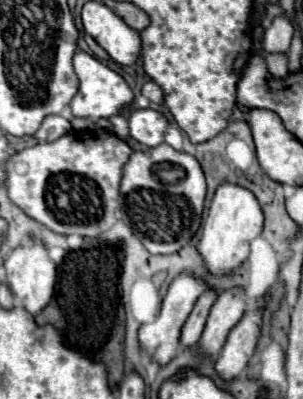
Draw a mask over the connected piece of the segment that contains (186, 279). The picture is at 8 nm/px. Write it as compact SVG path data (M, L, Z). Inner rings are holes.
M180 272L172 280L172 284L170 284L170 288L168 288L168 292L164 296L162 310L160 310L158 318L152 324L140 326L140 344L142 344L142 350L146 354L150 354L152 358L156 358L158 364L166 364L166 362L170 362L176 356L176 352L178 352L178 340L180 340L180 332L182 332L182 324L186 322L186 316L192 312L198 296L204 290L206 290L206 284L200 278L196 278L196 276L188 274L188 272Z

